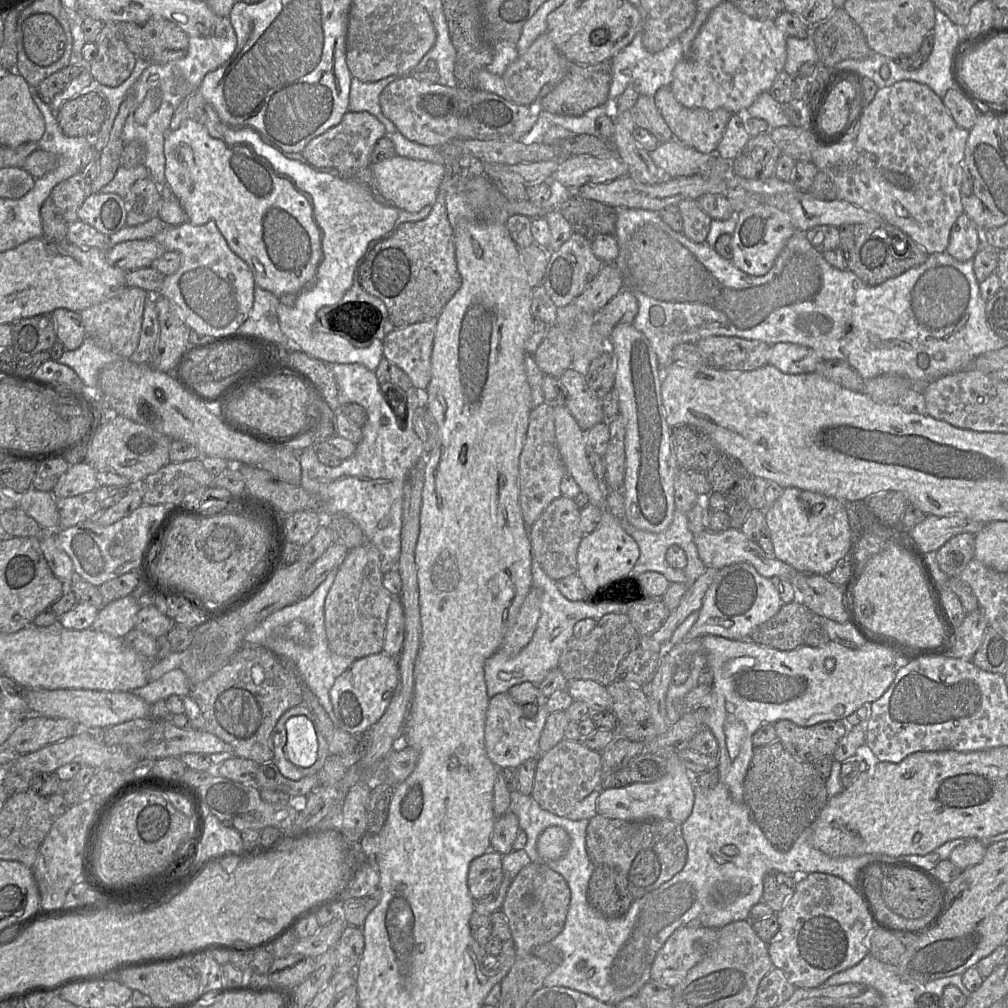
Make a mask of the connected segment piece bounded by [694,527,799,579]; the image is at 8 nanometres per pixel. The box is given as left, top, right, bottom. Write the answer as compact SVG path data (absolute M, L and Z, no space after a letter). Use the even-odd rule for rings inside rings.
M730 527L723 532L710 532L706 529L694 535L694 543L706 568L720 570L726 566L742 562L752 565L761 576L769 579L775 576L791 579L799 573L792 566L767 556L756 542L746 538L739 529Z

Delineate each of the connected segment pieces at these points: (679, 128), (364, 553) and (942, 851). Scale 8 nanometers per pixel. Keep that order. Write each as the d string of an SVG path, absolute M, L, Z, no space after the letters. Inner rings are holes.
M663 86L654 95L655 104L671 129L674 139L682 144L694 148L704 154L716 154L732 113L726 109L718 108L707 110L703 108L688 108L675 98L670 86Z
M371 542L349 550L325 600L325 628L330 649L355 660L382 652L393 597L383 586L381 555Z
M719 782L713 789L705 789L694 783L695 802L690 816L682 824L682 835L687 845L687 861L684 868L672 879L663 883L657 889L633 900L627 913L618 919L605 918L588 902L587 891L594 865L586 851L586 829L588 819L572 821L566 817L559 817L542 809L532 796L526 796L519 791L510 792L509 811L514 813L519 822L519 828L527 835L524 849L511 851L502 857L502 869L505 878L513 880L517 874L528 864L544 864L551 870L560 874L566 881L570 890L570 903L567 911L563 930L550 943L562 954L561 963L544 979L545 987L566 987L576 990L597 1000L616 1005L618 1002L637 995L639 990L651 980L651 967L657 952L668 937L679 927L685 926L695 918L700 919L704 927L719 929L729 923L748 920L750 910L763 899L764 878L770 871L785 874L795 872L825 873L838 876L853 888L855 875L860 866L869 860L909 860L930 870L935 869L939 862L949 859L952 850L971 838L958 838L950 840L926 855L900 855L888 856L882 854L862 855L855 857L835 857L816 849L811 843L811 829L803 832L796 842L791 842L786 851L773 848L771 842L757 824L752 811L744 802L736 802L730 795L728 788ZM549 827L561 827L570 837L570 845L565 855L559 860L546 860L537 852L537 840L540 834ZM728 882L739 887L738 897L730 904L718 904L713 900L711 890L718 884Z

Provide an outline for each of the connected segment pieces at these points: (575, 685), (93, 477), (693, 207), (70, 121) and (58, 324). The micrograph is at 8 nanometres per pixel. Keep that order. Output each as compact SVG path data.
M573 680L568 683L566 691L574 701L587 705L591 712L612 711L612 698L607 688L593 680Z
M87 462L70 465L59 478L51 493L54 498L77 496L99 488L97 471Z
M682 200L678 208L683 219L683 235L695 243L704 243L712 218L700 208L697 200Z
M87 92L65 101L56 114L62 132L68 137L93 139L109 114L109 103L100 92Z
M59 308L52 312L57 339L68 351L76 350L86 338L86 331L79 312Z

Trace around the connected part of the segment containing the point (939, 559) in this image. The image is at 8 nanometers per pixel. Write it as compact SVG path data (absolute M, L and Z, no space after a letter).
M960 533L949 539L935 552L935 560L948 577L958 577L974 558L975 534Z

